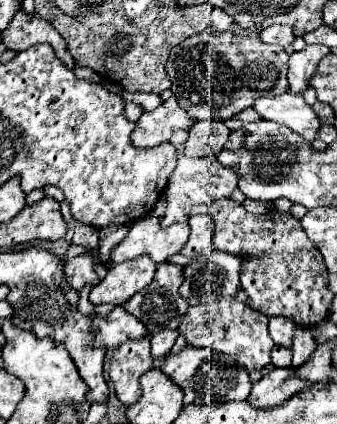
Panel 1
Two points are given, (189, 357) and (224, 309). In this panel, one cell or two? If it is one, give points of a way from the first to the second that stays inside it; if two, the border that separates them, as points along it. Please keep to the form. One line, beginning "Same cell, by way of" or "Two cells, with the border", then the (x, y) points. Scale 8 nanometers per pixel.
Two cells, with the border (187, 344), (190, 344), (195, 348), (211, 348), (211, 350), (214, 350), (215, 352), (232, 356), (249, 373)

